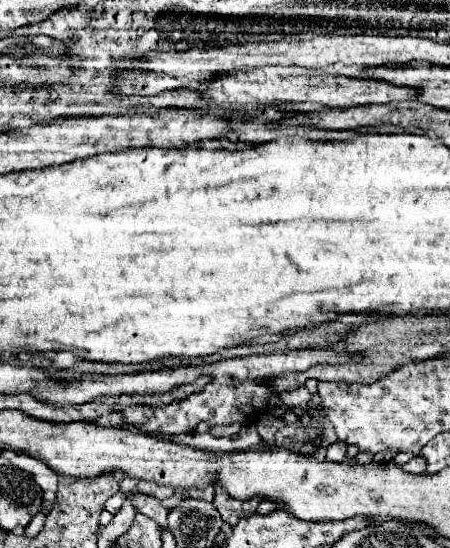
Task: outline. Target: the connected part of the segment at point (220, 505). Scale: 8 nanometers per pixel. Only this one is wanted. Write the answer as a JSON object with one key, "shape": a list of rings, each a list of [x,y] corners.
{"shape":[[[215,491],[213,505],[221,513],[223,521],[227,521],[231,527],[235,527],[239,519],[249,517],[257,511],[259,501],[235,501],[231,497],[225,497],[225,491]]]}

